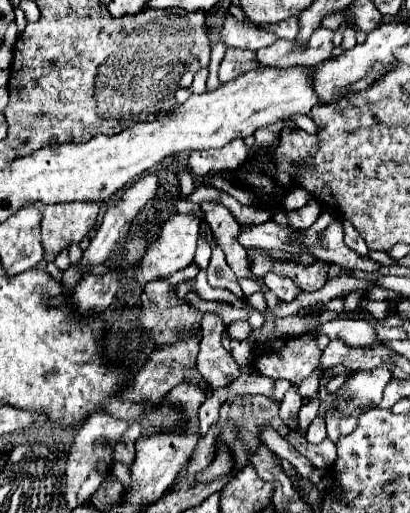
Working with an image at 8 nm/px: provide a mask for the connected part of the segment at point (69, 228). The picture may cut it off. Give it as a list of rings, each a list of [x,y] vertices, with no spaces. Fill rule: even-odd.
[[[34,203],[42,213],[42,245],[44,259],[50,263],[64,251],[70,243],[80,243],[80,239],[90,231],[98,215],[98,203]]]

